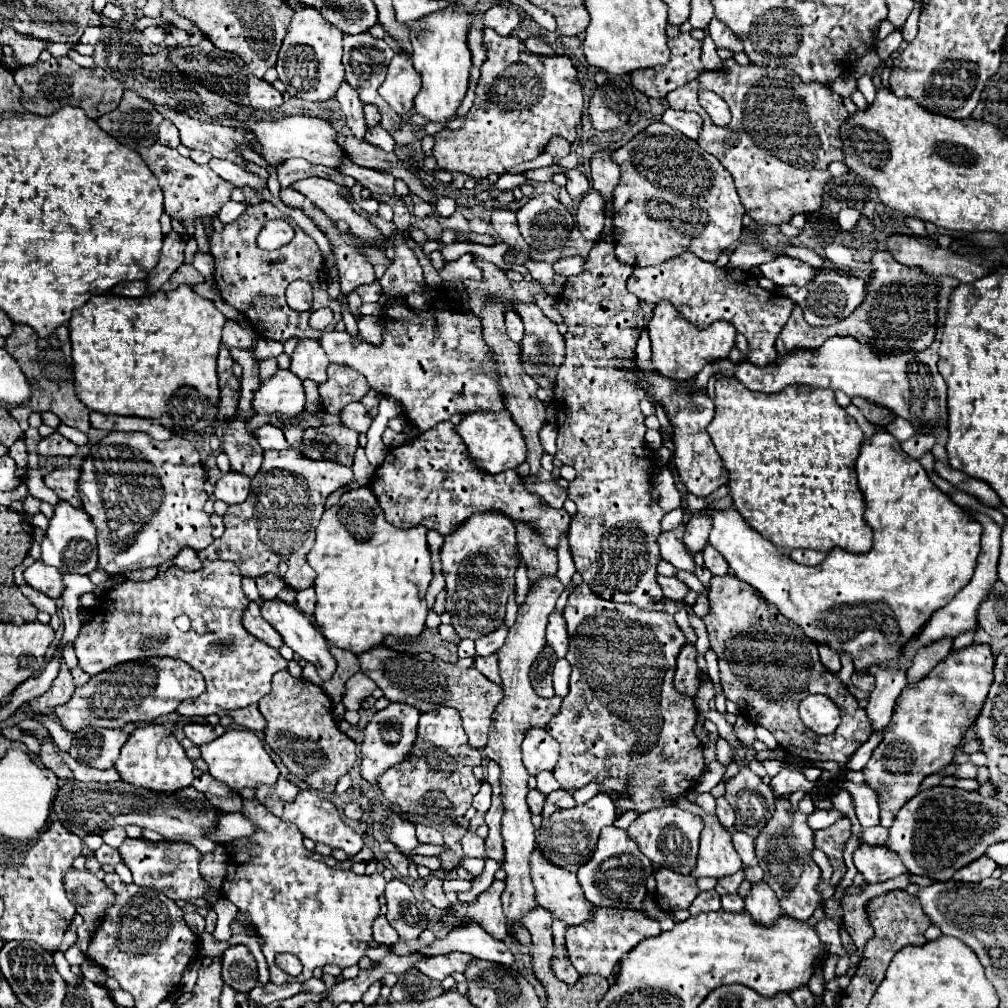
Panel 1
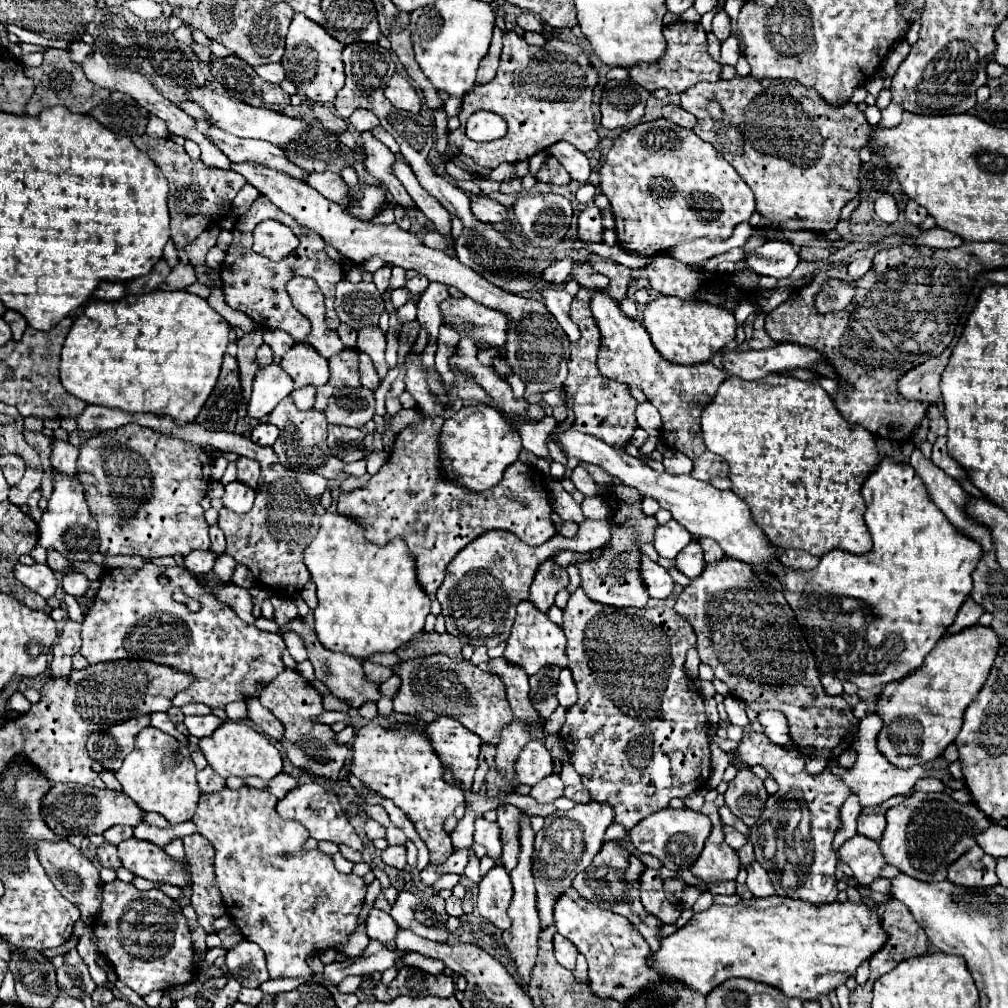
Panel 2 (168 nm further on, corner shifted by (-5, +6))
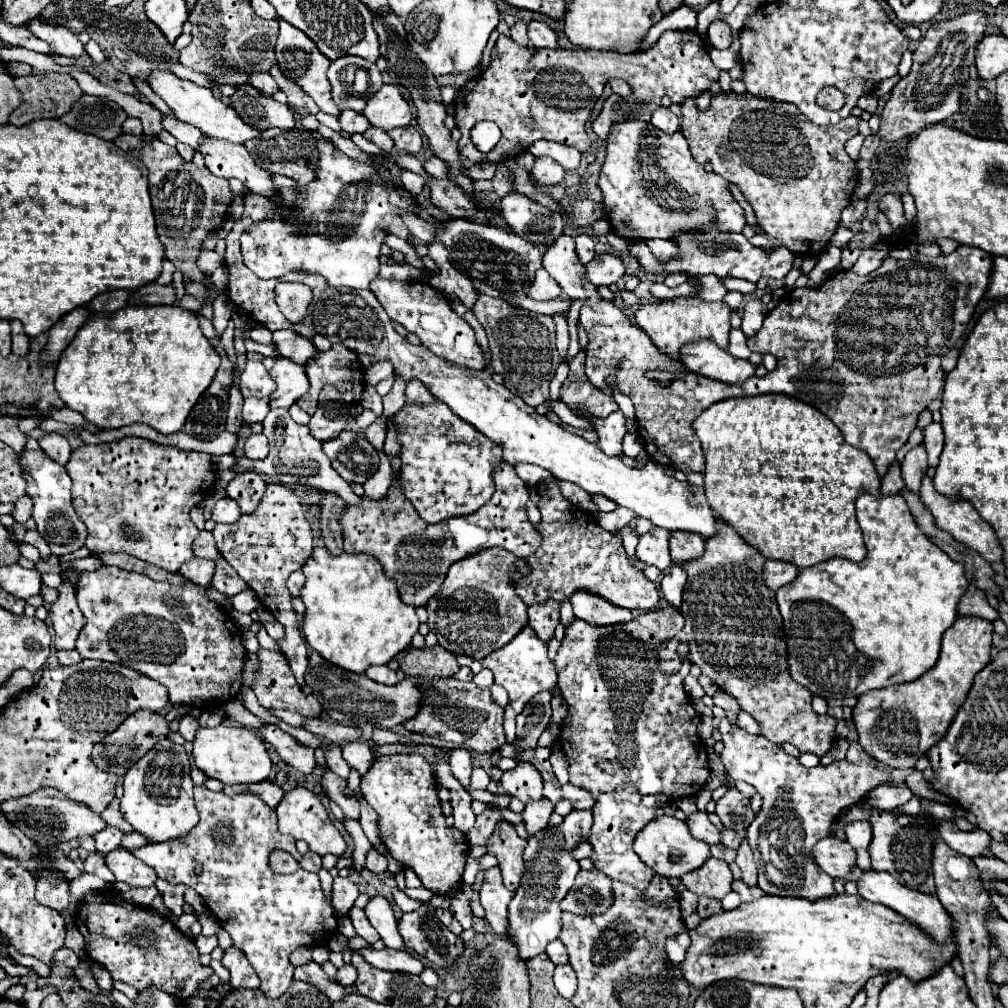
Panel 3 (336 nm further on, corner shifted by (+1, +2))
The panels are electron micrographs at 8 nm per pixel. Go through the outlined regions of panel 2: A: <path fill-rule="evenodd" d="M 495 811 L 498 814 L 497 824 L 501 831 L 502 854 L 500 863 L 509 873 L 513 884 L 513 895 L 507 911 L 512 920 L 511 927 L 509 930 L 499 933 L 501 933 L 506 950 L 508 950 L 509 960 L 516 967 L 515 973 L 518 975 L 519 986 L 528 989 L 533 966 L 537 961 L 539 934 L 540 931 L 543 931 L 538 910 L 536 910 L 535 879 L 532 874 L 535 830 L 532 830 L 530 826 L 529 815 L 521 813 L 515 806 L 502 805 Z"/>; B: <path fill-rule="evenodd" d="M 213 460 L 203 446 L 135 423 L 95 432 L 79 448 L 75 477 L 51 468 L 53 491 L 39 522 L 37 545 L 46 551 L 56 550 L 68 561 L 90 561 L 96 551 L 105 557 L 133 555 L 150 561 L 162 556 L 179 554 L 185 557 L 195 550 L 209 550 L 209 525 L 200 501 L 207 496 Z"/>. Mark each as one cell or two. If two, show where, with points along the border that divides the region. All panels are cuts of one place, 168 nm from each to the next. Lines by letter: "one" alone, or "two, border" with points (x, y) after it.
A: two, border (521, 813), (519, 822), (519, 854), (516, 865), (508, 872)
B: two, border (75, 477), (82, 486), (87, 508), (97, 523), (99, 550)

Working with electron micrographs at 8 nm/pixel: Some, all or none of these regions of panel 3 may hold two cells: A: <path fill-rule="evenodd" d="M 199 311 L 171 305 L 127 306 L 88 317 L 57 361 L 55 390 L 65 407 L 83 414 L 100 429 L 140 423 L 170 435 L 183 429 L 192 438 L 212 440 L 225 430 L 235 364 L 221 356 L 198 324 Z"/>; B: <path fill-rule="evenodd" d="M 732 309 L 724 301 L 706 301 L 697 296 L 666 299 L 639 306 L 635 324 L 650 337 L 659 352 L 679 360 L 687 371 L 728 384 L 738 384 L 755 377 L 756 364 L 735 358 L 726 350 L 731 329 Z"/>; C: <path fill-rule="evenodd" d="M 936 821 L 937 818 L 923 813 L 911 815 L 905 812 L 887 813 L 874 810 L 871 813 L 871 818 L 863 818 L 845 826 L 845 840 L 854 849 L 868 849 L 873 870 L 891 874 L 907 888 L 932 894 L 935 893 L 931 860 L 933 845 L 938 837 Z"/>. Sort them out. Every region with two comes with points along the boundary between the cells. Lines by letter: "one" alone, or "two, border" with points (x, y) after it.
A: two, border (220, 363), (207, 388), (195, 401), (187, 414), (182, 426), (183, 428)
B: two, border (725, 349), (710, 340), (694, 341), (680, 352), (680, 359)
C: two, border (869, 819), (872, 837), (867, 846), (868, 848)

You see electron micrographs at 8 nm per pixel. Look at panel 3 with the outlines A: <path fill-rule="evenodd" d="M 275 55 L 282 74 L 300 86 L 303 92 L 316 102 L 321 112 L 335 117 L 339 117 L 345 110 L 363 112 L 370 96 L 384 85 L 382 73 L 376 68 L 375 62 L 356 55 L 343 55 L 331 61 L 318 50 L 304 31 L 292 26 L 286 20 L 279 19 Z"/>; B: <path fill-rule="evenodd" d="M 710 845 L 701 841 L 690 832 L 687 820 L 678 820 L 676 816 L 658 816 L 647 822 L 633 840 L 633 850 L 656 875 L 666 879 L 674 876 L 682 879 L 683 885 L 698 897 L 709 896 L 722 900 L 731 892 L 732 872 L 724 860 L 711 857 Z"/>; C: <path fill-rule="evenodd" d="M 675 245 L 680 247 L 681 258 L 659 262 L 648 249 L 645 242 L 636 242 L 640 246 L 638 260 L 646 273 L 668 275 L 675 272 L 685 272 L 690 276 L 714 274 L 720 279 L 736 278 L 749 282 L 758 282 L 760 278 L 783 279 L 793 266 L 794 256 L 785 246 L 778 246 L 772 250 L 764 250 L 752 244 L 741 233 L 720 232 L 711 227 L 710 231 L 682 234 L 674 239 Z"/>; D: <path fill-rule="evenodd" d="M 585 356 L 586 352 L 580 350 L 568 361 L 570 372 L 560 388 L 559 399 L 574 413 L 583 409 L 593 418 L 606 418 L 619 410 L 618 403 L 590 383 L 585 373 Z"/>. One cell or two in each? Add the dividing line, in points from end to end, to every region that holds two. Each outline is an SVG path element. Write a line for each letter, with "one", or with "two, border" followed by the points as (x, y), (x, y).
A: two, border (331, 61), (327, 68), (326, 77), (330, 85), (331, 100), (340, 113)
B: two, border (710, 857), (696, 869), (692, 869), (680, 877)
C: one
D: one

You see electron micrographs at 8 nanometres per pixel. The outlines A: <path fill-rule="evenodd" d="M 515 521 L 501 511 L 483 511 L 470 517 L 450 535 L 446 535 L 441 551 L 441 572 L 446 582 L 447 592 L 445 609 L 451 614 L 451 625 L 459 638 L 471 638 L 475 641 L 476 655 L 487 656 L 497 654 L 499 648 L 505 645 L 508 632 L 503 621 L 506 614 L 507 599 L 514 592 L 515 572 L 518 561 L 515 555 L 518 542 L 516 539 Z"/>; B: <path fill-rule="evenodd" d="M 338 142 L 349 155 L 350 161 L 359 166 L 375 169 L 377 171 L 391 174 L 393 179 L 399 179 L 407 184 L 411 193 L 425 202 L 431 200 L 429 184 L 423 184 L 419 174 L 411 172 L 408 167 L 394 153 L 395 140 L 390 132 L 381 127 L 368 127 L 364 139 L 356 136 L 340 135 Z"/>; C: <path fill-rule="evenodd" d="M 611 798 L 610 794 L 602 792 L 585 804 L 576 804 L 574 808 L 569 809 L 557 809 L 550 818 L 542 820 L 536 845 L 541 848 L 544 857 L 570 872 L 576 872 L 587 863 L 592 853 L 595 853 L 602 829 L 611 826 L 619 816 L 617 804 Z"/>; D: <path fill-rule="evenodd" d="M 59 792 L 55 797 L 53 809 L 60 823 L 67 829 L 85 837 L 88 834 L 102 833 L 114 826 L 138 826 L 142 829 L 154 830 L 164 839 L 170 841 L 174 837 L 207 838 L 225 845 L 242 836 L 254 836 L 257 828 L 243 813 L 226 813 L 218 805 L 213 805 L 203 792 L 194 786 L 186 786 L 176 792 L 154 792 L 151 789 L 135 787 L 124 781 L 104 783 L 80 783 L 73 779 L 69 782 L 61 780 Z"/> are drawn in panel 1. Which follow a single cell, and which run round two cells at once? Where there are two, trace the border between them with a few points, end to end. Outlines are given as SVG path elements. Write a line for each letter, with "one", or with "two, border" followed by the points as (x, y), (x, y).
A: two, border (503, 621), (494, 630), (487, 635), (482, 635), (475, 641)
B: two, border (363, 139), (385, 151), (392, 152)
C: one
D: two, border (226, 815), (219, 819), (211, 837)

